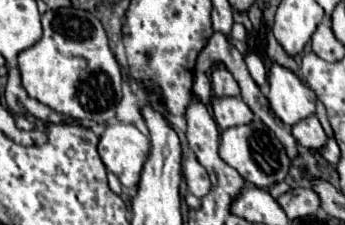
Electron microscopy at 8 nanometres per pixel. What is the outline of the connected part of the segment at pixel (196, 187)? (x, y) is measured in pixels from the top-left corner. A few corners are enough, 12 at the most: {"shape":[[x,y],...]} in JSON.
{"shape":[[192,152],[184,160],[184,178],[190,194],[210,192],[206,170]]}

